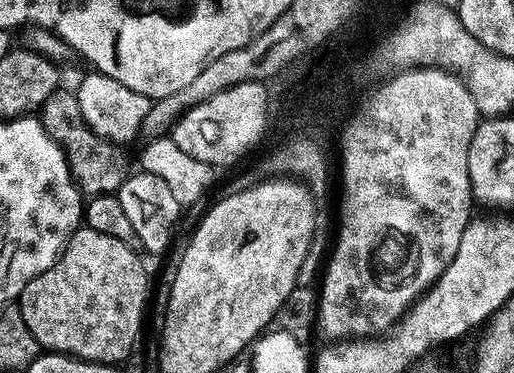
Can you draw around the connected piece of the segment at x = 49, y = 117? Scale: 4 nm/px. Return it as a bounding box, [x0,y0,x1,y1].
[39,90,126,197]

